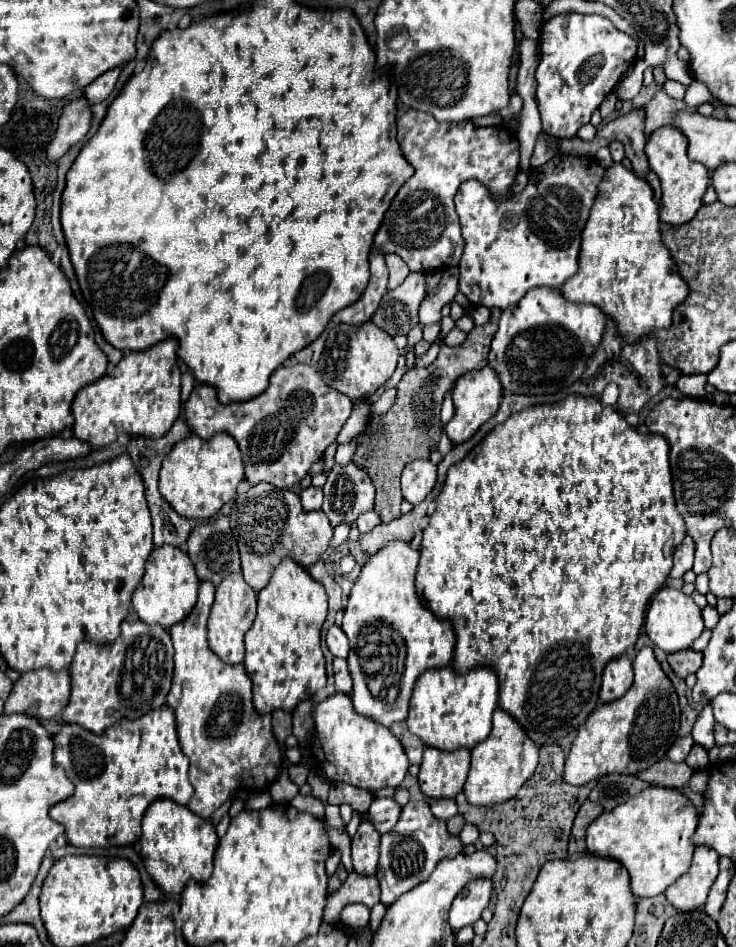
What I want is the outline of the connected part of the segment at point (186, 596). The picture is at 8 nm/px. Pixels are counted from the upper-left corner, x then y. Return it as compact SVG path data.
M175 546L153 548L147 560L147 572L133 594L133 608L145 624L159 624L165 630L185 620L197 602L199 578L185 550Z

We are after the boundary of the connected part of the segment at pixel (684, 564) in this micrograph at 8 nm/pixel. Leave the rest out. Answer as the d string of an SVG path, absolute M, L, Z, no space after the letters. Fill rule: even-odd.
M685 538L683 544L675 550L673 554L673 568L671 568L671 578L681 578L687 570L693 566L693 554L695 554L695 542L693 538Z

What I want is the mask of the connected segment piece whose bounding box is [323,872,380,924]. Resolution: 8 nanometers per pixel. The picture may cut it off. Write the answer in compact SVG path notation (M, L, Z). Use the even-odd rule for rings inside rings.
M349 874L345 884L329 896L325 906L323 920L329 924L337 924L340 921L341 910L349 902L363 902L365 906L373 908L380 902L380 886L375 876L359 876L359 874Z

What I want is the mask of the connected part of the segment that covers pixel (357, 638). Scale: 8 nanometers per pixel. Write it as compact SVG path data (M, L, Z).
M395 540L381 548L363 564L341 626L351 646L347 666L353 678L353 706L357 714L383 726L403 722L415 680L425 670L449 666L453 658L453 626L433 616L415 592L417 564L419 550L413 550L407 542Z

